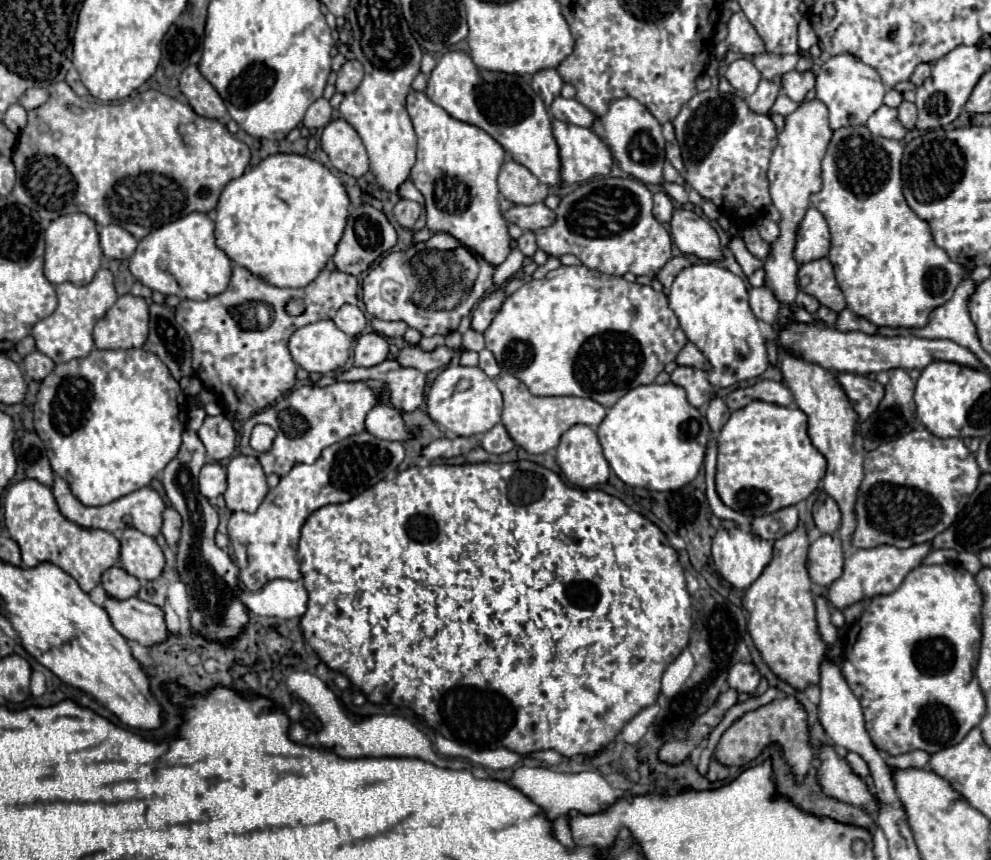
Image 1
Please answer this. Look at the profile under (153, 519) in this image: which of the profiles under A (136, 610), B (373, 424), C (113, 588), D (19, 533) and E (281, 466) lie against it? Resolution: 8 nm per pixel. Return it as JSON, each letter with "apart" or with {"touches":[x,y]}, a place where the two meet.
{"A":"apart","B":"apart","C":"apart","D":{"touches":[72,521]},"E":"apart"}

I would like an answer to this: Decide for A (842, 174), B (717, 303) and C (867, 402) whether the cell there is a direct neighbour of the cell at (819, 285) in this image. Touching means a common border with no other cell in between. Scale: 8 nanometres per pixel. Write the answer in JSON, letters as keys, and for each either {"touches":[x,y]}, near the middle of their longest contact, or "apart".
{"A":{"touches":[837,282]},"B":"apart","C":"apart"}

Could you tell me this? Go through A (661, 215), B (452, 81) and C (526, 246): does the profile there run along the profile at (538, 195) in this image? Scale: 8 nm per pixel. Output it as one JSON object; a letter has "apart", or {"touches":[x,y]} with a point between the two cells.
{"A":"apart","B":{"touches":[529,171]},"C":"apart"}

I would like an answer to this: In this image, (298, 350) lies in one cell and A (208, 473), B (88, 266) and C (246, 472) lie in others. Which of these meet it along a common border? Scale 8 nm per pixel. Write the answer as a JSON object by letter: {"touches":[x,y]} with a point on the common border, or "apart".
{"A":"apart","B":"apart","C":"apart"}

